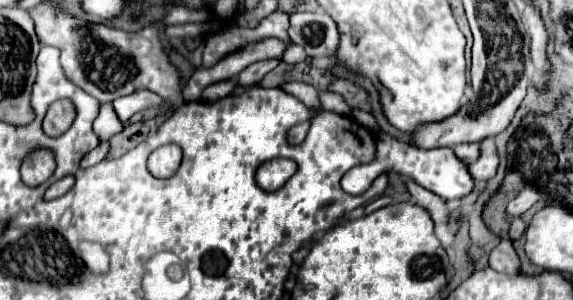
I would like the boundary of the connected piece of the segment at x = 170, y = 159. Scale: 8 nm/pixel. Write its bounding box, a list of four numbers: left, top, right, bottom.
[147,144,181,178]

